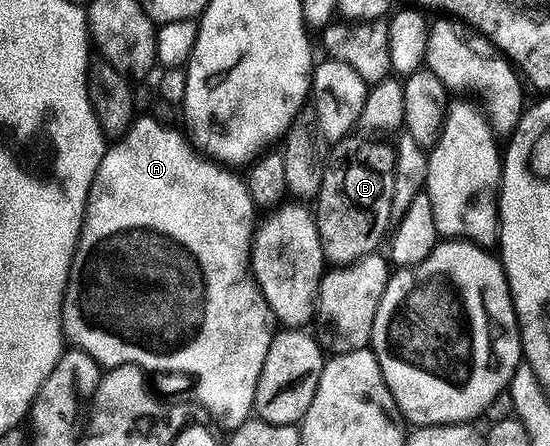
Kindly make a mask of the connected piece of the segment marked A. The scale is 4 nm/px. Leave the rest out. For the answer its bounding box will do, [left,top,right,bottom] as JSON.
[62,114,276,430]

